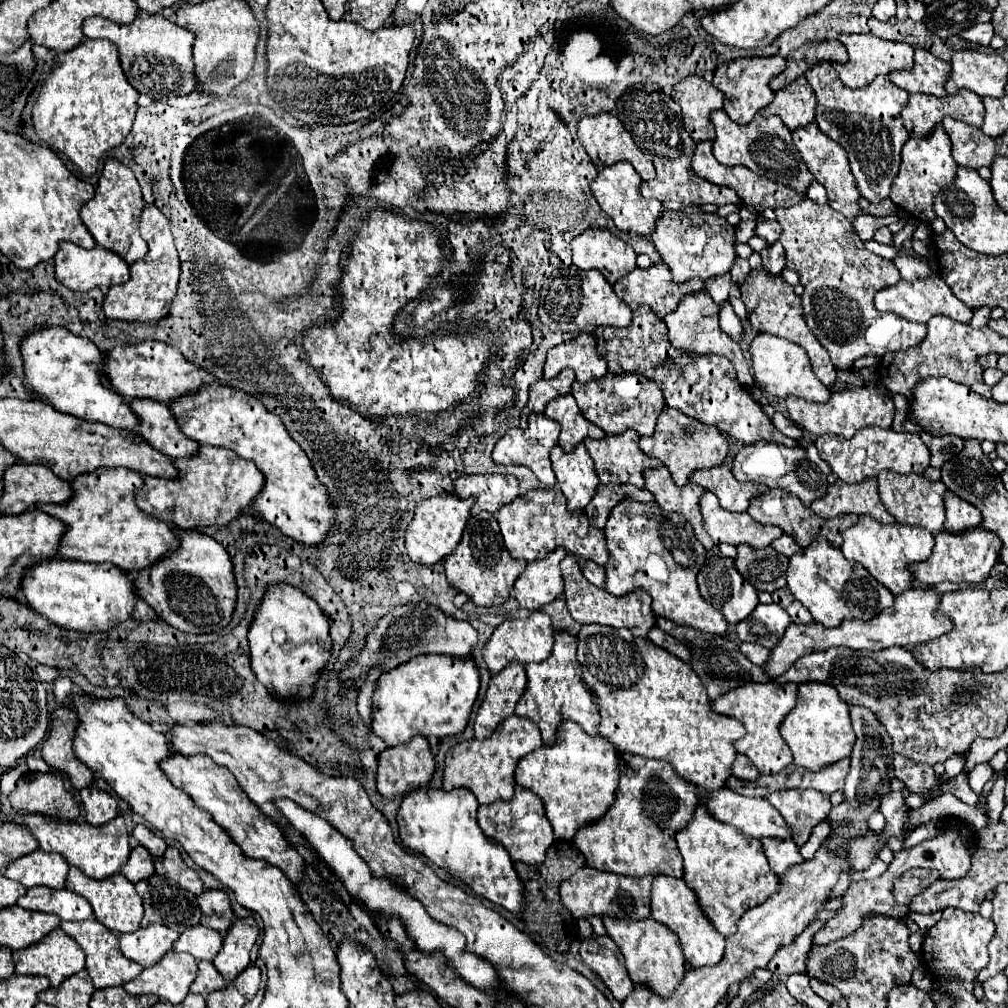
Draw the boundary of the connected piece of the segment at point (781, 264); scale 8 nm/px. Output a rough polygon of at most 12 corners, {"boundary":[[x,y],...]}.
{"boundary":[[779,241],[765,247],[761,265],[779,275],[785,269],[785,251]]}

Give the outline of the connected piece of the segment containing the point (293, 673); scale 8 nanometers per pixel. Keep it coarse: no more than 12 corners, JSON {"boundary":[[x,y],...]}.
{"boundary":[[271,585],[251,669],[281,699],[313,697],[331,657],[319,605]]}

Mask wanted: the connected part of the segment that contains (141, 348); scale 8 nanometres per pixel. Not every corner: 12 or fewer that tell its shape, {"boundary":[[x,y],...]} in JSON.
{"boundary":[[161,341],[115,347],[105,373],[129,399],[173,403],[205,381]]}

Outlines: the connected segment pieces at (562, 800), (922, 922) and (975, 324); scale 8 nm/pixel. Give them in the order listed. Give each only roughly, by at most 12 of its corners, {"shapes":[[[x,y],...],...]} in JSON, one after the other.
{"shapes":[[[577,723],[519,761],[555,839],[601,819],[619,755]],[[909,913],[921,931],[931,929],[941,919],[941,913]],[[989,307],[975,309],[971,323],[973,329],[985,327],[991,319]]]}

